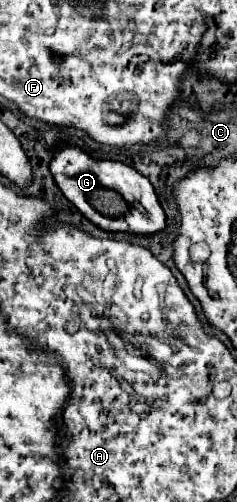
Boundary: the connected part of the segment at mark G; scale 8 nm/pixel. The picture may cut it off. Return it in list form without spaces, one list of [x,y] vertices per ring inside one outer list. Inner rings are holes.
[[[62,145],[56,149],[54,159],[50,163],[50,171],[68,201],[72,201],[78,211],[110,233],[136,233],[136,235],[154,235],[166,229],[166,213],[156,197],[152,183],[140,175],[134,167],[128,167],[118,161],[94,161],[84,151],[72,145]],[[110,201],[110,205],[120,209],[124,205],[124,213],[120,217],[108,217],[100,209],[100,203]]]

